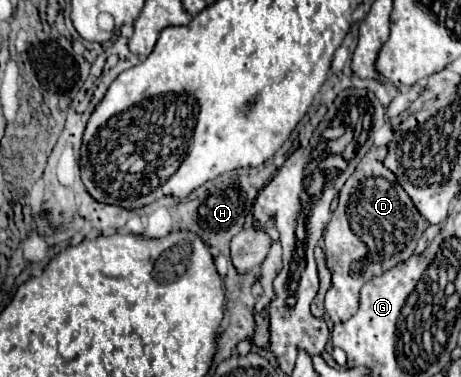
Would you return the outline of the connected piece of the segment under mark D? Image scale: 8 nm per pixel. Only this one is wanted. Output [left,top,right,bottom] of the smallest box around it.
[324,148,428,324]

